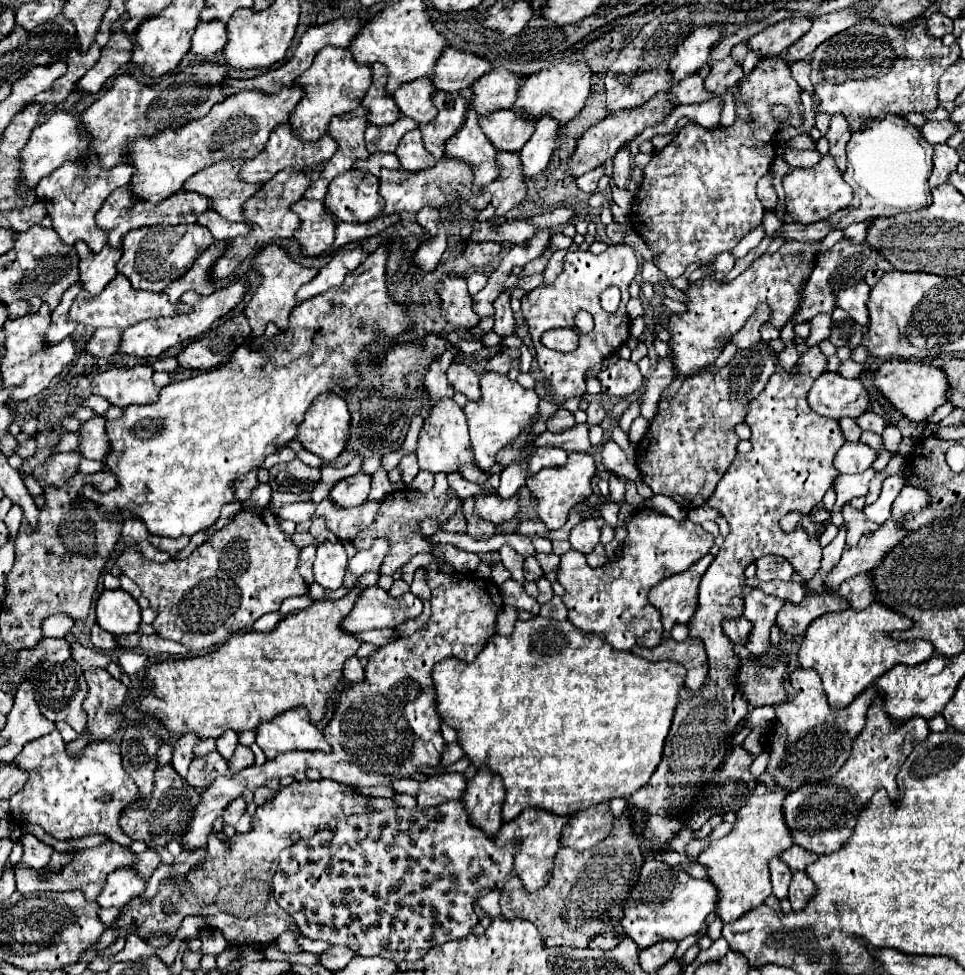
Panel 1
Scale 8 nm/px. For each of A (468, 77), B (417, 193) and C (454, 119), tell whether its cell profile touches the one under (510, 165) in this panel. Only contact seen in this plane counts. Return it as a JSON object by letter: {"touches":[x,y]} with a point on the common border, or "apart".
{"A":"apart","B":{"touches":[490,193]},"C":"apart"}

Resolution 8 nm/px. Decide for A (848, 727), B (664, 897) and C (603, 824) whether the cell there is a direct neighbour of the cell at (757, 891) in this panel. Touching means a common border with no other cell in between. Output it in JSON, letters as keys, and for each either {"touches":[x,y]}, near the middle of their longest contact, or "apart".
{"A":{"touches":[783,786]},"B":{"touches":[718,890]},"C":"apart"}

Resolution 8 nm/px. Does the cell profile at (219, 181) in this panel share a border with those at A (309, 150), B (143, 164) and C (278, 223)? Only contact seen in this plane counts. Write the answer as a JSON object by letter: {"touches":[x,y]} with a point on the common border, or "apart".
{"A":{"touches":[245,179]},"B":{"touches":[209,165]},"C":{"touches":[249,199]}}

